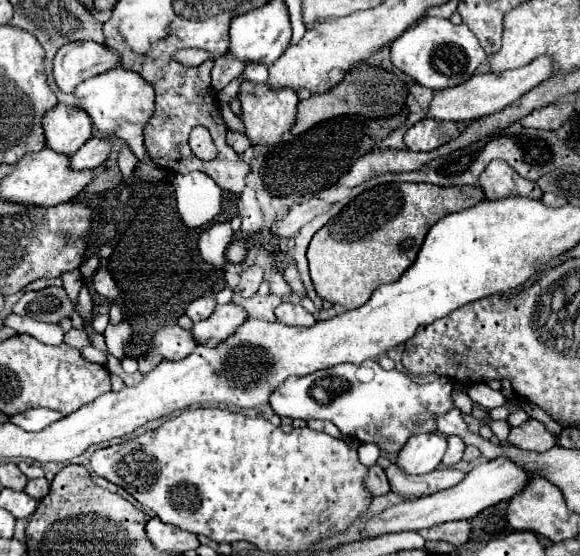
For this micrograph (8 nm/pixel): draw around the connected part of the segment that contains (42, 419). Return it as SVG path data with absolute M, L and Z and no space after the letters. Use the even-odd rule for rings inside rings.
M37 408L37 410L23 412L23 414L19 414L19 416L13 416L11 422L17 424L19 428L23 428L23 430L37 432L37 430L47 428L49 424L61 420L61 418L65 418L61 412L53 412L51 408Z

